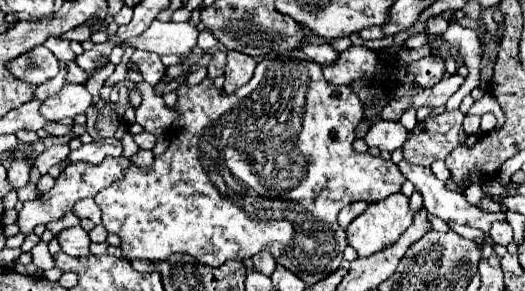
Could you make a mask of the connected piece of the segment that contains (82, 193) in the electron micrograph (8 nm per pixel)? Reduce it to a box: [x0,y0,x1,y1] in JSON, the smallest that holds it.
[18,157,130,235]

